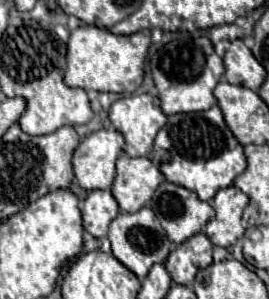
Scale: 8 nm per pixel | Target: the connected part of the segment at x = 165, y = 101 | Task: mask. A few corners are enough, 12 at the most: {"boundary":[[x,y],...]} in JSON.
{"boundary":[[206,36],[150,58],[166,116],[216,106],[222,58]]}

